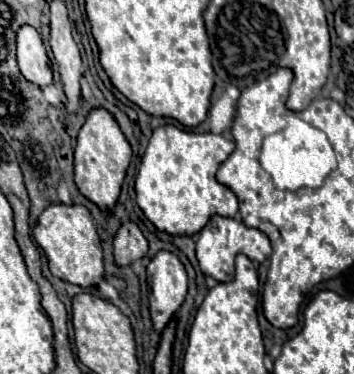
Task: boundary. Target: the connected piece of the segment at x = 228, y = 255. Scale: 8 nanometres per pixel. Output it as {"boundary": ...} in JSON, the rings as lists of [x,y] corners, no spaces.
{"boundary":[[[217,214],[207,222],[207,226],[199,232],[199,238],[197,238],[199,268],[205,276],[215,278],[217,282],[231,282],[233,280],[233,264],[235,264],[237,254],[245,254],[253,262],[263,264],[269,258],[269,252],[271,252],[269,238],[261,230],[247,228],[243,222],[239,222],[235,218],[223,218]]]}

